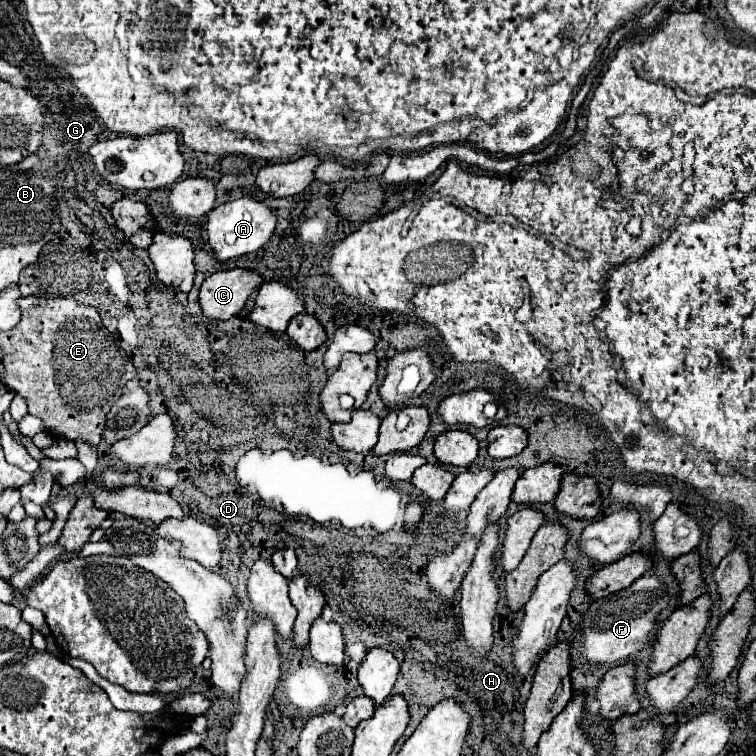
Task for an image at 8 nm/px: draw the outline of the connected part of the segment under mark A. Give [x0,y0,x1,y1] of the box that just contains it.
[207,196,275,260]

